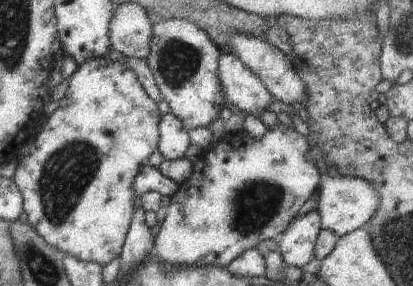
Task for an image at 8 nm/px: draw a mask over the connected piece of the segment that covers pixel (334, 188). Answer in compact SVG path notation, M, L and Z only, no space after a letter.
M322 176L319 183L316 214L319 218L319 226L326 229L336 237L342 237L351 231L361 228L370 216L374 214L376 206L378 206L378 196L372 190L372 186L368 186L364 180L354 178L352 176Z

